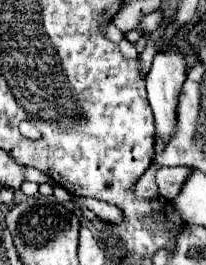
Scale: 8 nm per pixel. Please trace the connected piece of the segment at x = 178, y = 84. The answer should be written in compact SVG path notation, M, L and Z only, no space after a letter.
M176 48L158 52L154 56L154 62L146 74L146 90L156 118L156 134L162 138L162 142L170 142L176 132L176 108L184 80L186 60Z

